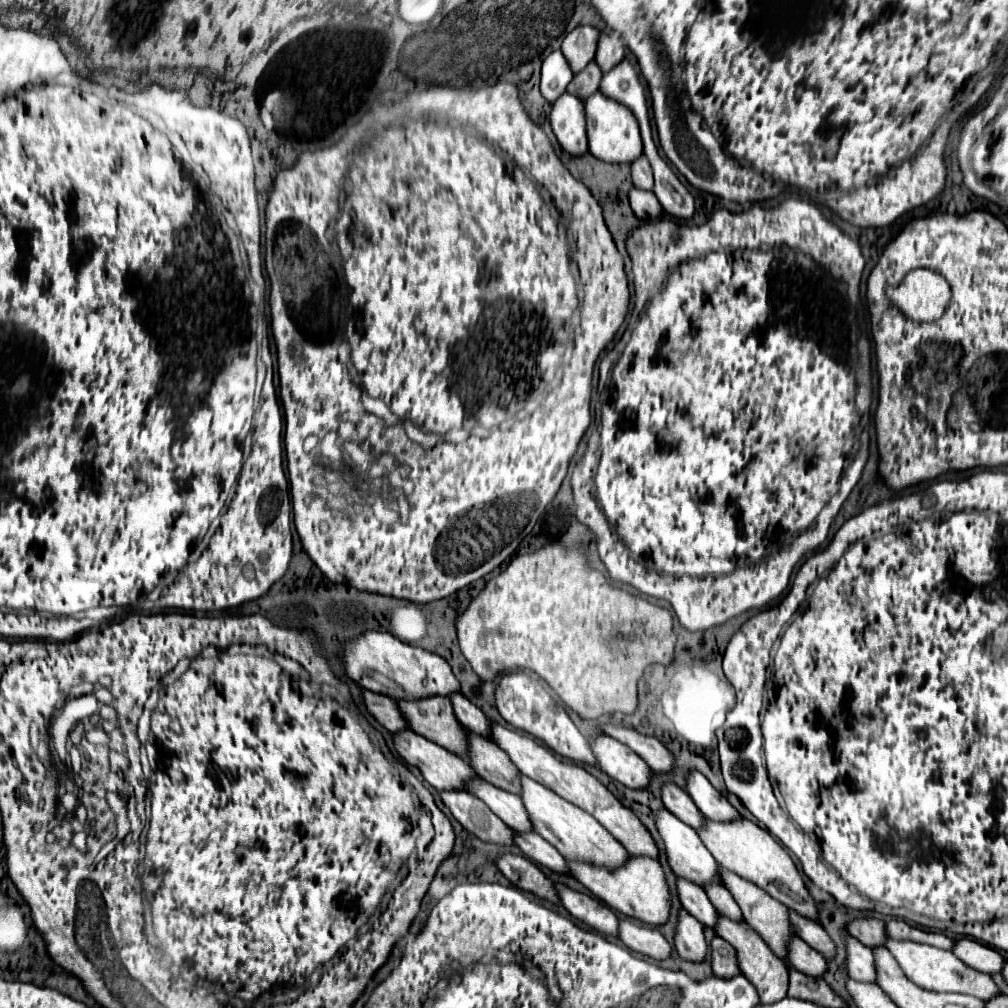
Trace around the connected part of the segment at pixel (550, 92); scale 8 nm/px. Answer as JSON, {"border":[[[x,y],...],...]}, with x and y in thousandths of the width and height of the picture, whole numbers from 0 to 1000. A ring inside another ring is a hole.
{"border":[[[557,50],[547,52],[537,67],[537,93],[539,97],[549,103],[563,87],[563,83],[566,81],[568,71],[561,60],[561,56],[557,54]]]}

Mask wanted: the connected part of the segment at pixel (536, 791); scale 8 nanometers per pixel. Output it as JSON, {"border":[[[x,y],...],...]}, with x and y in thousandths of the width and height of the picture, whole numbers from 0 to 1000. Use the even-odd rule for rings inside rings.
{"border":[[[517,770],[517,780],[517,794],[525,806],[531,825],[535,825],[547,839],[559,845],[561,853],[582,853],[582,857],[594,857],[594,861],[616,861],[616,857],[624,853],[624,847],[614,837],[614,833],[610,833],[590,812],[586,812],[586,808],[523,770]]]}

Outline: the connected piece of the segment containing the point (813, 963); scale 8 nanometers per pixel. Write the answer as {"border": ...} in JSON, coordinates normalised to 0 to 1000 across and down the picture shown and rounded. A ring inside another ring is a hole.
{"border":[[[795,931],[785,933],[783,940],[783,954],[789,962],[801,966],[801,968],[816,968],[820,962],[820,952],[809,944],[805,938],[801,938]]]}

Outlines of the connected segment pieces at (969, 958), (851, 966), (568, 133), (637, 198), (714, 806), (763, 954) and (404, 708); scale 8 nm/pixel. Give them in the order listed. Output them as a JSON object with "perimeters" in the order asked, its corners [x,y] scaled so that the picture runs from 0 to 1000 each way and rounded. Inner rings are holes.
{"perimeters":[[[[955,931],[955,933],[949,933],[947,940],[945,940],[945,946],[955,952],[957,956],[961,956],[963,960],[969,960],[973,964],[979,964],[979,966],[987,966],[987,964],[993,964],[995,962],[995,956],[999,954],[989,942],[973,937],[973,935],[967,935],[967,933],[961,933],[961,931]]],[[[836,927],[840,938],[840,962],[842,970],[850,974],[868,974],[868,948],[866,942],[856,938],[850,931]]],[[[559,93],[547,109],[547,127],[553,141],[566,155],[582,153],[582,133],[580,133],[580,107],[572,95]]],[[[628,187],[624,198],[626,198],[626,208],[634,218],[652,218],[658,212],[658,206],[654,198],[650,198],[648,190]]],[[[693,766],[684,768],[682,786],[699,812],[705,812],[709,815],[727,815],[727,813],[735,812],[735,808],[721,796],[721,792],[717,788],[713,788],[703,778],[703,774]]],[[[713,909],[711,921],[709,921],[711,929],[715,929],[717,933],[725,935],[727,940],[731,942],[731,950],[733,950],[733,960],[737,964],[737,968],[751,980],[755,996],[765,996],[765,994],[773,994],[781,988],[781,976],[783,976],[783,964],[781,958],[761,940],[761,937],[755,933],[755,929],[751,925],[747,925],[747,921],[741,915],[727,915],[719,909]]],[[[430,690],[412,696],[396,696],[398,706],[402,708],[408,724],[424,730],[424,734],[459,750],[459,720],[451,712],[445,692]]]]}

